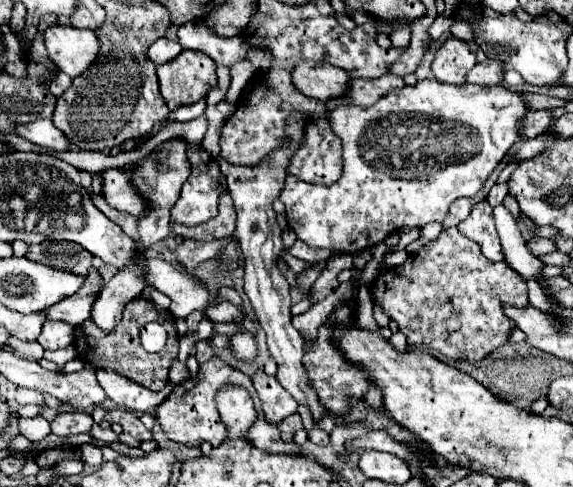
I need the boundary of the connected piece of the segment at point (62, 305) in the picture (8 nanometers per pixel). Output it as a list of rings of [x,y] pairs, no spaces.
[[[90,267],[90,273],[86,275],[82,289],[78,289],[72,297],[68,297],[68,299],[64,299],[58,305],[52,305],[48,309],[50,319],[66,321],[70,325],[78,325],[78,321],[86,321],[90,317],[92,305],[98,299],[102,287],[104,287],[104,283],[102,283],[100,271]]]

